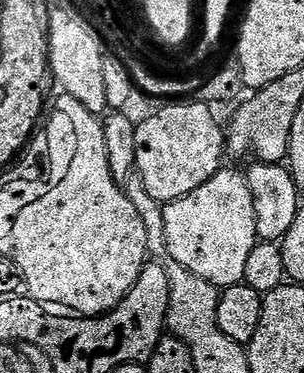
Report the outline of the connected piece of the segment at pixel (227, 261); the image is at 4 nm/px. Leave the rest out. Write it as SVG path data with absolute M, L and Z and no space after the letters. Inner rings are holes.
M225 167L186 197L162 209L162 237L168 258L219 290L241 285L246 278L251 253L258 243L255 202L245 175Z

